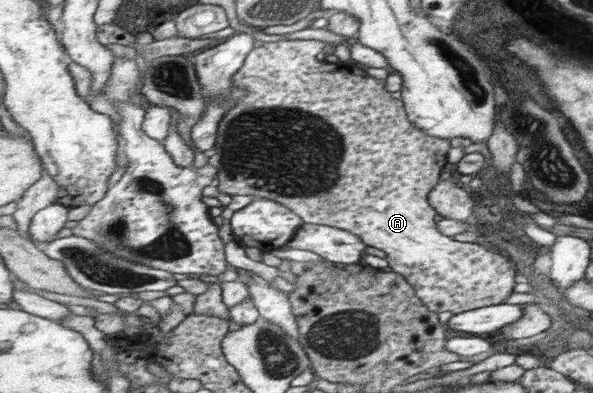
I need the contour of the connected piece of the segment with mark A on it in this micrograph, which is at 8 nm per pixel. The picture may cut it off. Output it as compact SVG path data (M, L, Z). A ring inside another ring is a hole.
M280 40L276 43L258 44L246 57L241 71L233 77L234 87L243 87L246 94L236 102L235 109L231 109L223 117L221 127L219 127L216 152L209 158L209 163L218 170L218 191L229 196L253 195L255 198L272 199L294 211L307 223L330 225L358 235L363 243L367 243L368 247L387 253L391 271L399 273L415 289L417 298L421 299L431 311L437 313L450 311L453 315L457 315L464 311L503 303L503 300L511 295L515 289L517 271L512 260L509 261L505 253L491 252L481 240L474 242L455 241L451 236L443 235L437 229L435 219L437 219L438 211L430 203L430 193L440 182L439 175L441 175L443 167L447 165L447 153L451 149L449 139L427 135L422 128L415 127L407 114L403 99L395 99L386 88L386 79L375 79L364 70L356 69L352 64L339 65L334 59L327 60L327 62L319 61L317 55L322 53L325 45L321 41Z

